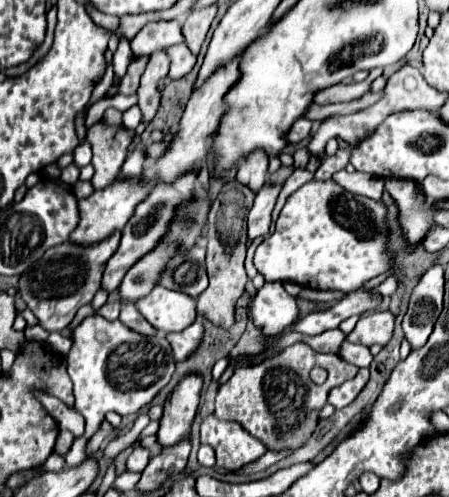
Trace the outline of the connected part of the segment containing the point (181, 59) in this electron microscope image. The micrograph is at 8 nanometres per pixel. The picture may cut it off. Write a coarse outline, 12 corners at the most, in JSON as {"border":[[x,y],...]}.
{"border":[[184,43],[166,49],[172,79],[188,75],[196,55]]}

